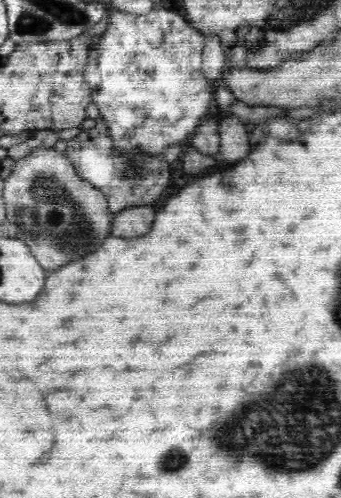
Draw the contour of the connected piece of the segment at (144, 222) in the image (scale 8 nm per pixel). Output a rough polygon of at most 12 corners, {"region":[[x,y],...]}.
{"region":[[151,206],[115,213],[110,235],[144,235],[155,221]]}

